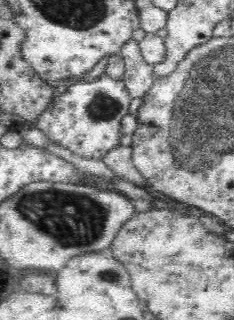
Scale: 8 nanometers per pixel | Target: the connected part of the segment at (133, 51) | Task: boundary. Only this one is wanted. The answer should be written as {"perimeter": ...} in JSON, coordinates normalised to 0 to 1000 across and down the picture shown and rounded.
{"perimeter":[[[564,113],[534,122],[504,172],[534,200],[517,244],[530,250],[547,288],[568,306],[607,306],[658,259],[662,234],[650,206],[615,197],[590,122],[573,122]]]}

